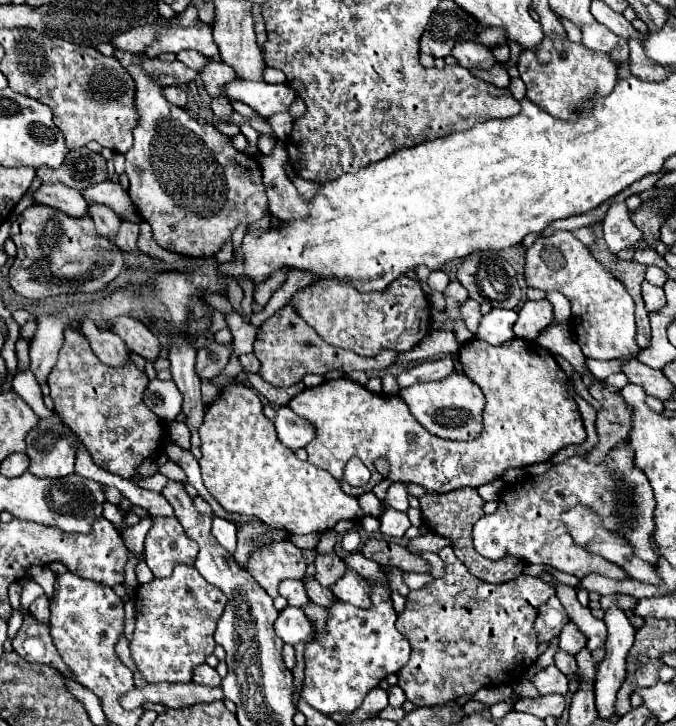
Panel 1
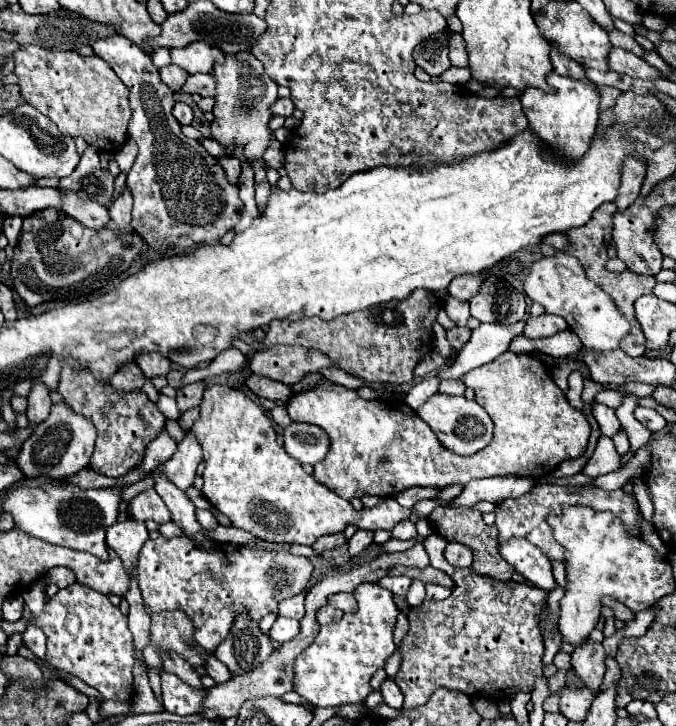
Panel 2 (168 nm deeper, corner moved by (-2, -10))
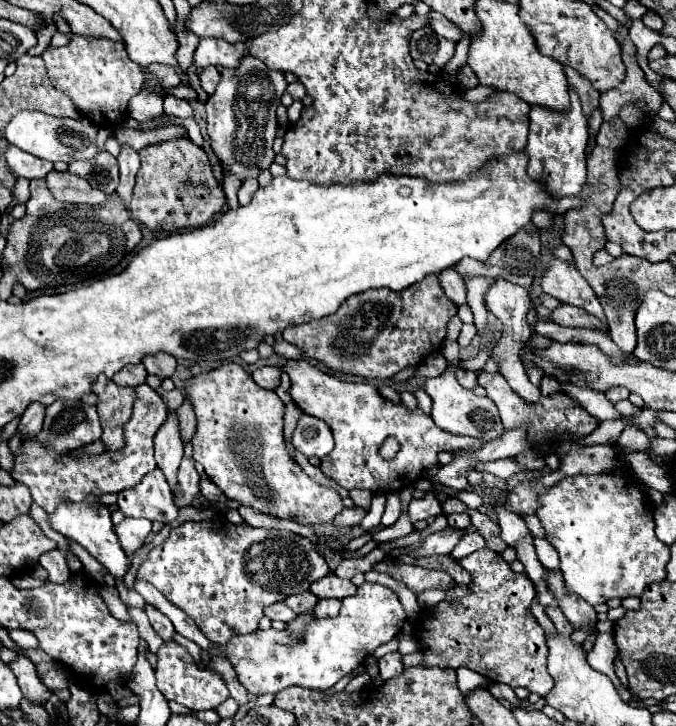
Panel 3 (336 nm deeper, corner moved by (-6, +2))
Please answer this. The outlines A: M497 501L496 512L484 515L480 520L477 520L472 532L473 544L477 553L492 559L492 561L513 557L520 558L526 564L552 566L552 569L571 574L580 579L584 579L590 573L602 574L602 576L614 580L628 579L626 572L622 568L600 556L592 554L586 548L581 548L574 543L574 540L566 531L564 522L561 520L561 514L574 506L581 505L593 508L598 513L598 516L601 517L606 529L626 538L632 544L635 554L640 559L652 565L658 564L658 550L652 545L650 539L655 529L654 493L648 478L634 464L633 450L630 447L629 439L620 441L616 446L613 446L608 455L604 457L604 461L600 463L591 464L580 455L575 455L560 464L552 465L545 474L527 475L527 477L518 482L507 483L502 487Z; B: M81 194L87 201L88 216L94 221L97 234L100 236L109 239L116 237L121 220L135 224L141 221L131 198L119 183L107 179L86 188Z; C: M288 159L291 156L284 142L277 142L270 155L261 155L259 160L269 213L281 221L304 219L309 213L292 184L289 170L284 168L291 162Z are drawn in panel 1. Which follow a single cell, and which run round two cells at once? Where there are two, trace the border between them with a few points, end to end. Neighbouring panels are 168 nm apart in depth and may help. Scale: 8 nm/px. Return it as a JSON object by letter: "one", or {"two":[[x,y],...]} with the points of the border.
{"A":"one","B":{"two":[[87,201],[95,201],[98,204],[107,205],[121,219]]},"C":"one"}

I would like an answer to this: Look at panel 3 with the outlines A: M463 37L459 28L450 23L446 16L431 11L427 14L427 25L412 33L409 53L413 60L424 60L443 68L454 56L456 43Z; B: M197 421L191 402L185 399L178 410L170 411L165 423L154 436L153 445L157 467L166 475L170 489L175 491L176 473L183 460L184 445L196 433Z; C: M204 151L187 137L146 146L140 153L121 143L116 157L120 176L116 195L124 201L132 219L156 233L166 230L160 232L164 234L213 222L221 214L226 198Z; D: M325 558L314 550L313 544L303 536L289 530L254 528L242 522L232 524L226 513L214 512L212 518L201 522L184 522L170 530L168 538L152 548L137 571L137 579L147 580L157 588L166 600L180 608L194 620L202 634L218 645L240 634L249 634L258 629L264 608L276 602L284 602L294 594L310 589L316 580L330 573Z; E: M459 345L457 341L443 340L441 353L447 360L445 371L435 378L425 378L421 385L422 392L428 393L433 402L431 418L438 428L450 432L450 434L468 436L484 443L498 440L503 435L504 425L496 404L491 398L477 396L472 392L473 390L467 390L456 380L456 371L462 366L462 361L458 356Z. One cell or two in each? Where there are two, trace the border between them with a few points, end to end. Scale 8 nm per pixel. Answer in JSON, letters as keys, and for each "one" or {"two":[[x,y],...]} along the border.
{"A":{"two":[[427,25],[439,35],[455,43]]},"B":{"two":[[176,411],[180,438],[183,443]]},"C":{"two":[[139,153],[140,164],[135,173],[128,207]]},"D":"one","E":"one"}

